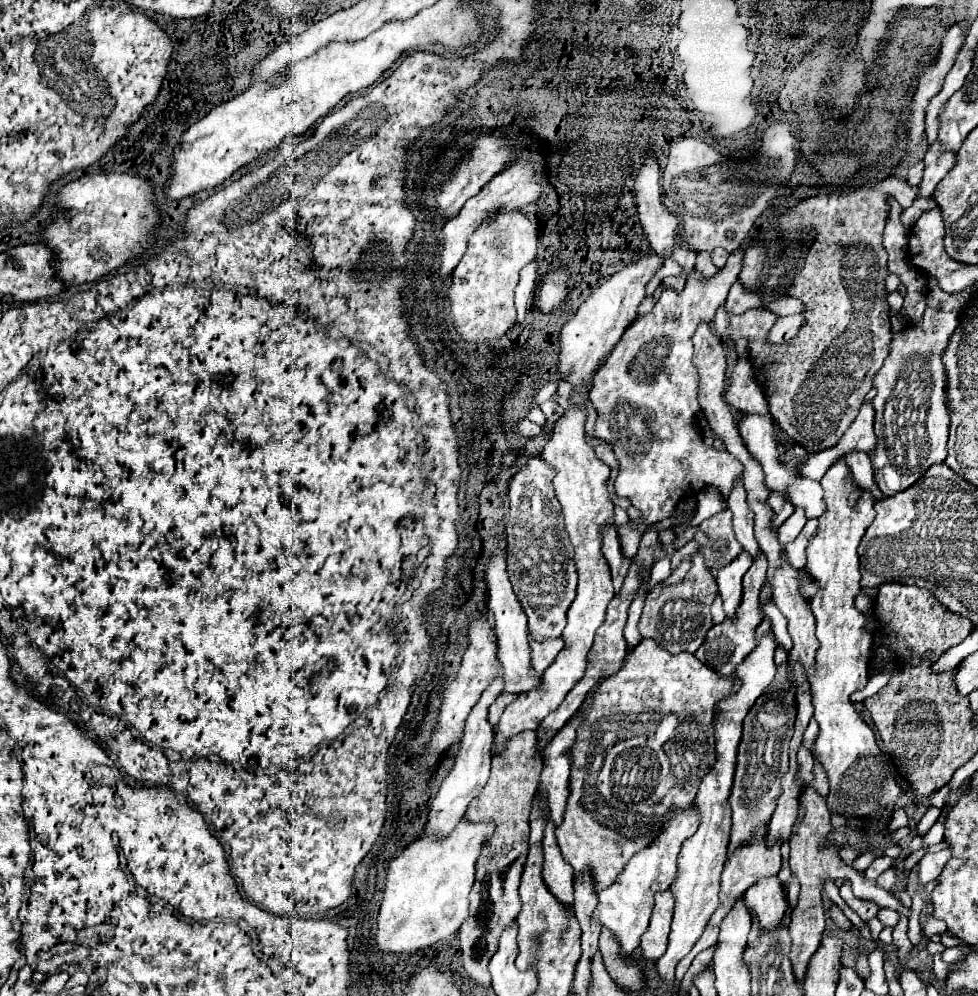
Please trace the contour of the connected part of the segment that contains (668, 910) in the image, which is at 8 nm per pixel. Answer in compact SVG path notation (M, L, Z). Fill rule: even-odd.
M670 890L658 892L650 926L648 926L648 930L646 930L646 934L642 936L642 942L640 942L644 958L654 962L666 952L672 914L674 914L674 894Z

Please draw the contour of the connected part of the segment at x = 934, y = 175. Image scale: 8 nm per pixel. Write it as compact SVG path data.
M934 142L926 156L924 156L924 172L922 172L922 182L918 184L918 194L916 198L922 196L932 196L936 184L948 174L948 170L954 166L954 152L942 150L938 142Z

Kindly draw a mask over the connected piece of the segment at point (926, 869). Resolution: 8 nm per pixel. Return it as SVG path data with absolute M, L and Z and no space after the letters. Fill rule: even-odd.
M942 848L936 852L928 852L922 860L920 860L920 870L918 870L918 880L920 884L928 884L930 880L938 878L942 868L946 866L946 862L950 860L952 852L950 848Z

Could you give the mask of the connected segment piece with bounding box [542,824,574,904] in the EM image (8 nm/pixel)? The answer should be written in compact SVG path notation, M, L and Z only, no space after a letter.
M548 824L544 830L544 882L550 888L550 892L564 904L572 904L572 868L568 862L564 862L560 848L556 844L556 834L554 826Z

